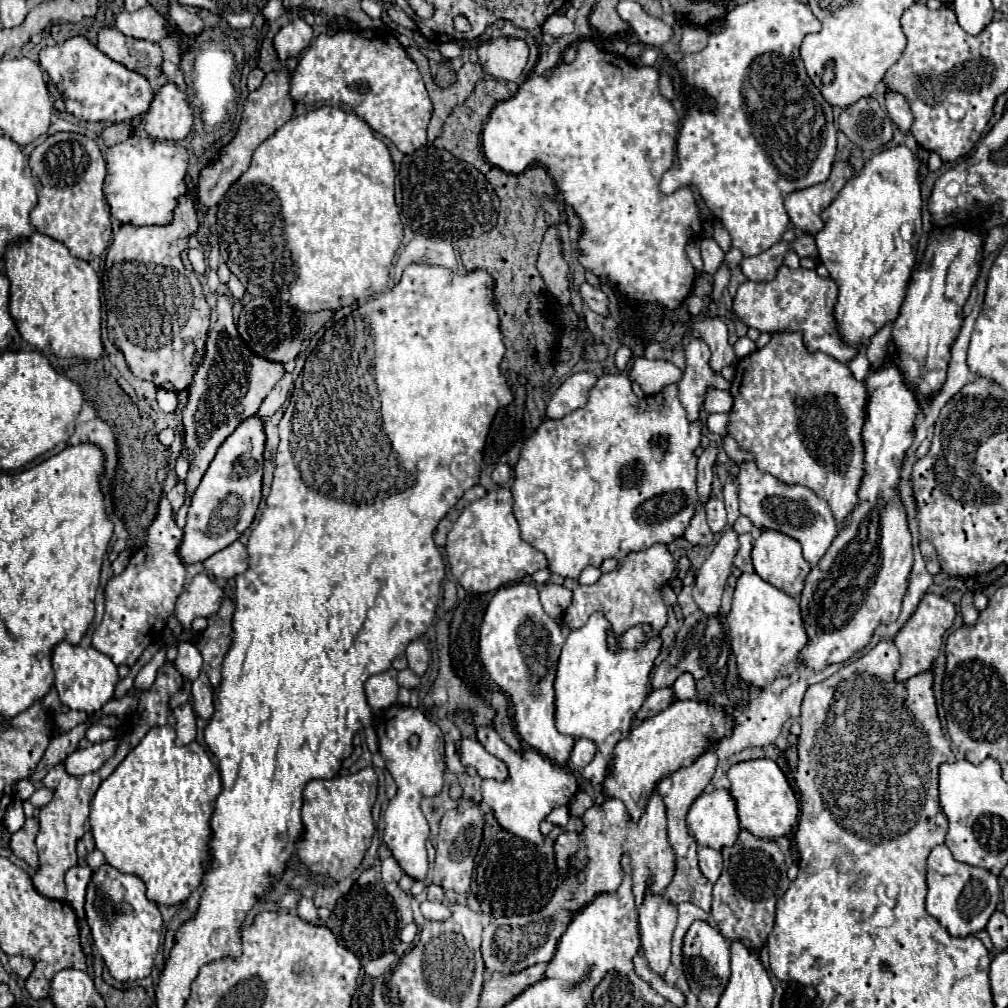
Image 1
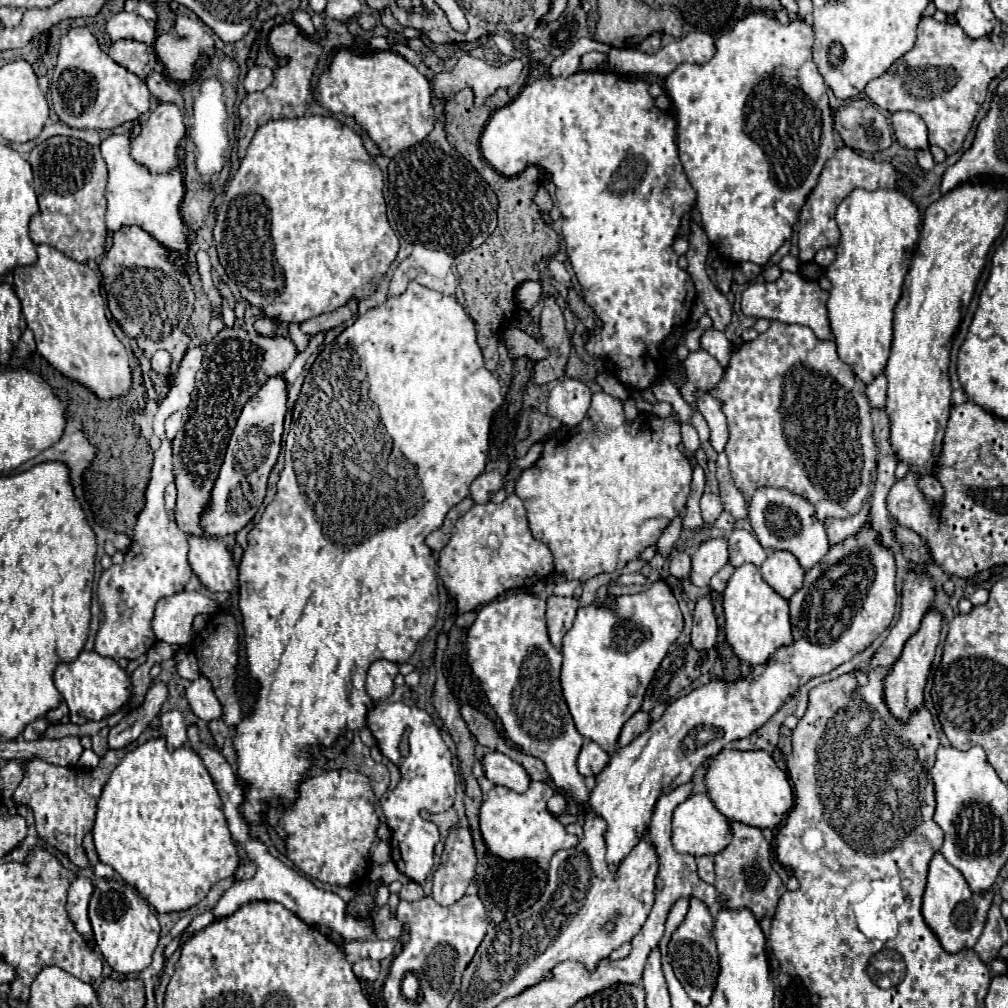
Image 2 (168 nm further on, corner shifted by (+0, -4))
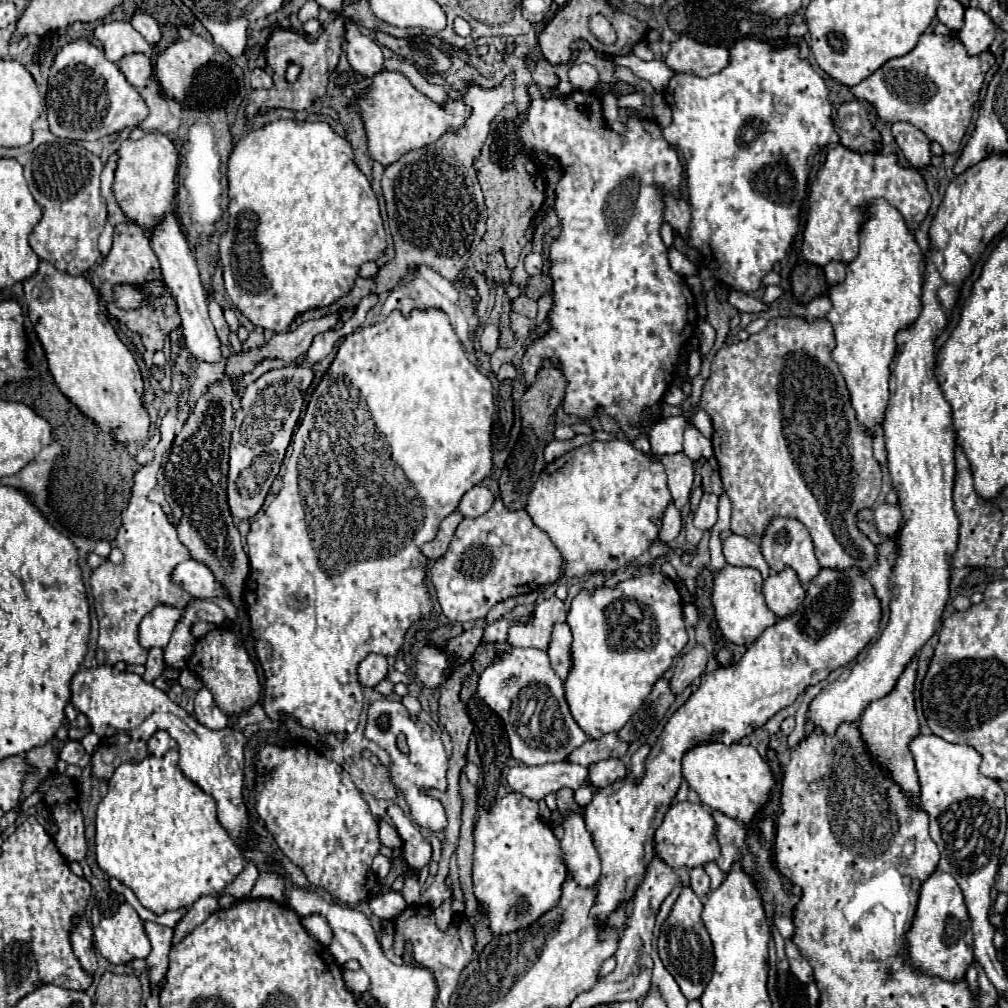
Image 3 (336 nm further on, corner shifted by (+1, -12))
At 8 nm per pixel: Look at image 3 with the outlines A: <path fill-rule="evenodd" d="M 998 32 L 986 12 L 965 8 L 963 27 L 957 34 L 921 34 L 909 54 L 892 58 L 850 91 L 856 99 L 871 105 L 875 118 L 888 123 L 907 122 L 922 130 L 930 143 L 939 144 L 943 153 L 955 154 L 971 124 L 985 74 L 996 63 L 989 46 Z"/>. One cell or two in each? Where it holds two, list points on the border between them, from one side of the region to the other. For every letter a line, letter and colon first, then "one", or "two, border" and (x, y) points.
A: two, border (957, 34), (968, 53), (976, 54), (980, 51), (988, 50)

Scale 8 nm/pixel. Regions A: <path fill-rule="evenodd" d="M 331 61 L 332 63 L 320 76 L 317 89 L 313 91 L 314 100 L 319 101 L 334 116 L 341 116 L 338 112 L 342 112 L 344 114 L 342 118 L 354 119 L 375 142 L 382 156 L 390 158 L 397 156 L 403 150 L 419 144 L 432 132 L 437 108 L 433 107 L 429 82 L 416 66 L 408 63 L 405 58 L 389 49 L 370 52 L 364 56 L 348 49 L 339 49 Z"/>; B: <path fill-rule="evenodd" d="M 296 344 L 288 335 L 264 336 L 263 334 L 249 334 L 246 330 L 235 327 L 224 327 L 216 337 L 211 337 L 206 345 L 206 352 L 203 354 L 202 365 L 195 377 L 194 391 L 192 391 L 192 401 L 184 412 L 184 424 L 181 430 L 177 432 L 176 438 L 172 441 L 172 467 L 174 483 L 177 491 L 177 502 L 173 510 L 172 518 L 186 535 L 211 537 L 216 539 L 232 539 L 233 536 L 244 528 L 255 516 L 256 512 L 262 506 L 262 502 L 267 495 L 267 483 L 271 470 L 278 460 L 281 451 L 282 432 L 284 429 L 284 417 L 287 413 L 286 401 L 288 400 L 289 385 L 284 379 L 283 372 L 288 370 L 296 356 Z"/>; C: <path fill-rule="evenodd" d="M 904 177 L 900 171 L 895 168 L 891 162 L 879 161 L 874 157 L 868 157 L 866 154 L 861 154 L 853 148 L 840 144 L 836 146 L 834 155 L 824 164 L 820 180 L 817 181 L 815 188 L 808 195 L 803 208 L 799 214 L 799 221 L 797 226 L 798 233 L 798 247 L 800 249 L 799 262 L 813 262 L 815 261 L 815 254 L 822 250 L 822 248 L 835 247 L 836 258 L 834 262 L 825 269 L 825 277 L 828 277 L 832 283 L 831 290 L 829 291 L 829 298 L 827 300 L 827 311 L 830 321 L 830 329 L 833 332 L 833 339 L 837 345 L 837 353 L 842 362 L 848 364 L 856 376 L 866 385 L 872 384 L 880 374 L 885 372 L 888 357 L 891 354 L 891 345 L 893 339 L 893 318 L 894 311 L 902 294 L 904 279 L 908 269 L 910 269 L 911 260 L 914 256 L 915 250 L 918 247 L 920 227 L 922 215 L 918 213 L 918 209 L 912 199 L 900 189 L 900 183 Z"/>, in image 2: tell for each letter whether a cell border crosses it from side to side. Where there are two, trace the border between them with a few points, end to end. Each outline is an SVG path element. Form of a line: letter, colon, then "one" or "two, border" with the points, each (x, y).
A: one
B: two, border (282, 373), (271, 375), (241, 408), (211, 490), (211, 500), (199, 521), (207, 536)
C: two, border (899, 188), (855, 188), (837, 206), (835, 211), (834, 218), (840, 232), (835, 246)

